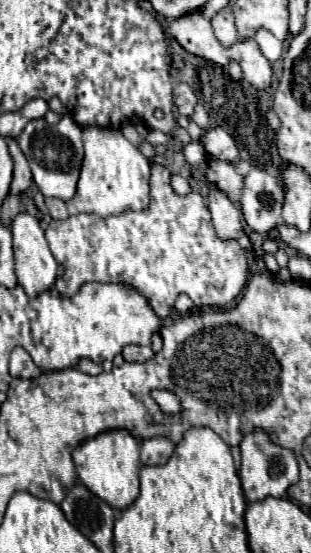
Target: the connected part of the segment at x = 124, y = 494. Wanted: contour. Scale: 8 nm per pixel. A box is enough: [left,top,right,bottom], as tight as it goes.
[72,431,138,511]

